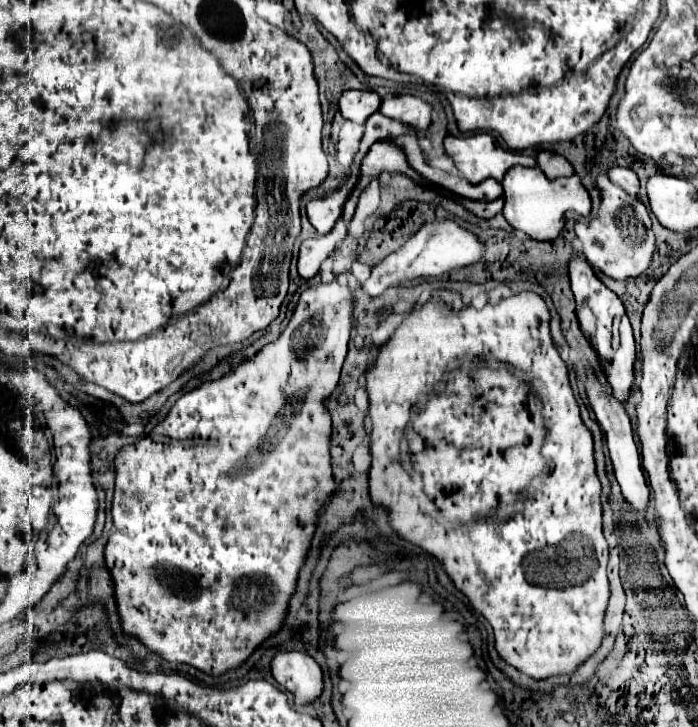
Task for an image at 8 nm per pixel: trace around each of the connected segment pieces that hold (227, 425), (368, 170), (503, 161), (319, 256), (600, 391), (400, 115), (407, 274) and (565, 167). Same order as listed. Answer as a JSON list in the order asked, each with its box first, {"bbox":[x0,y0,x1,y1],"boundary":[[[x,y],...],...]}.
[{"bbox":[104,284,352,676],"boundary":[[[320,284],[316,290],[308,288],[300,294],[294,314],[286,330],[276,342],[266,344],[256,356],[240,362],[226,376],[210,380],[180,396],[168,416],[152,428],[152,432],[132,446],[124,446],[114,458],[116,482],[112,500],[114,532],[104,546],[104,564],[114,582],[114,598],[124,634],[138,638],[148,650],[156,652],[168,662],[190,664],[204,674],[220,676],[232,668],[244,664],[252,652],[270,636],[274,636],[286,620],[286,606],[296,590],[300,568],[308,556],[314,526],[318,526],[318,510],[330,502],[336,492],[330,466],[330,436],[332,418],[326,408],[326,400],[334,392],[340,380],[342,362],[348,350],[348,336],[352,330],[352,296],[348,288],[340,284]]]},{"bbox":[360,142,408,190],"boundary":[[[376,142],[366,158],[362,160],[362,180],[360,190],[364,190],[372,180],[380,180],[384,174],[408,176],[408,162],[404,152],[392,142]]]},{"bbox":[444,134,536,184],"boundary":[[[474,134],[470,138],[446,136],[444,138],[444,150],[454,160],[458,172],[462,172],[464,178],[468,182],[472,182],[472,184],[480,184],[486,178],[494,178],[494,180],[502,182],[502,178],[508,172],[508,168],[512,168],[516,164],[520,164],[520,166],[536,166],[536,158],[526,158],[522,154],[504,150],[502,146],[496,146],[496,140],[490,134]]]},{"bbox":[298,232,334,278],"boundary":[[[334,232],[302,242],[300,256],[298,256],[298,272],[302,278],[312,278],[318,274],[320,264],[324,262],[324,254],[332,252],[330,248],[334,244],[332,240],[334,240]]]},{"bbox":[588,374,650,516],"boundary":[[[588,374],[588,398],[590,398],[590,404],[592,404],[592,410],[596,414],[598,424],[606,432],[606,440],[608,440],[608,448],[610,448],[610,458],[612,458],[616,480],[618,480],[618,484],[622,488],[622,496],[640,516],[644,516],[646,510],[648,510],[648,502],[650,502],[650,490],[646,486],[646,478],[644,478],[644,472],[642,472],[640,452],[638,452],[638,446],[634,442],[634,432],[632,432],[630,418],[628,418],[624,406],[612,396],[610,386],[598,384],[598,380],[592,374]]]},{"bbox":[378,94,432,132],"boundary":[[[408,94],[384,96],[378,112],[386,114],[388,118],[398,118],[398,122],[406,122],[406,126],[414,126],[414,130],[422,130],[422,132],[432,122],[432,108],[420,98]]]},{"bbox":[362,220,484,296],"boundary":[[[440,220],[440,222],[426,222],[412,238],[406,240],[406,244],[384,258],[380,264],[372,268],[370,278],[362,284],[364,292],[368,296],[380,296],[384,288],[392,284],[404,284],[414,278],[430,278],[430,276],[442,276],[444,272],[452,268],[462,268],[468,264],[474,264],[480,260],[484,252],[484,244],[478,240],[476,234],[460,228],[452,220]]]},{"bbox":[538,150,574,180],"boundary":[[[544,150],[544,152],[538,154],[538,166],[546,174],[546,178],[550,178],[550,180],[560,178],[560,176],[572,176],[574,174],[572,164],[564,156],[558,156],[558,154],[548,152],[548,150]]]}]

